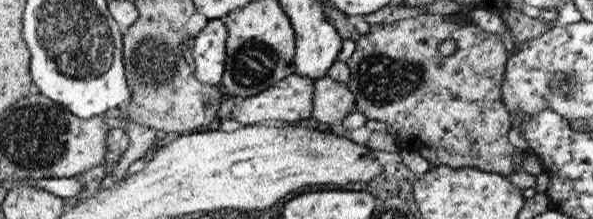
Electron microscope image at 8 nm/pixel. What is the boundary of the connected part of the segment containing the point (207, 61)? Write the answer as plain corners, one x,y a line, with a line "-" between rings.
222,18
208,20
194,37
192,56
194,76
203,84
215,86
222,81
225,71
227,27

